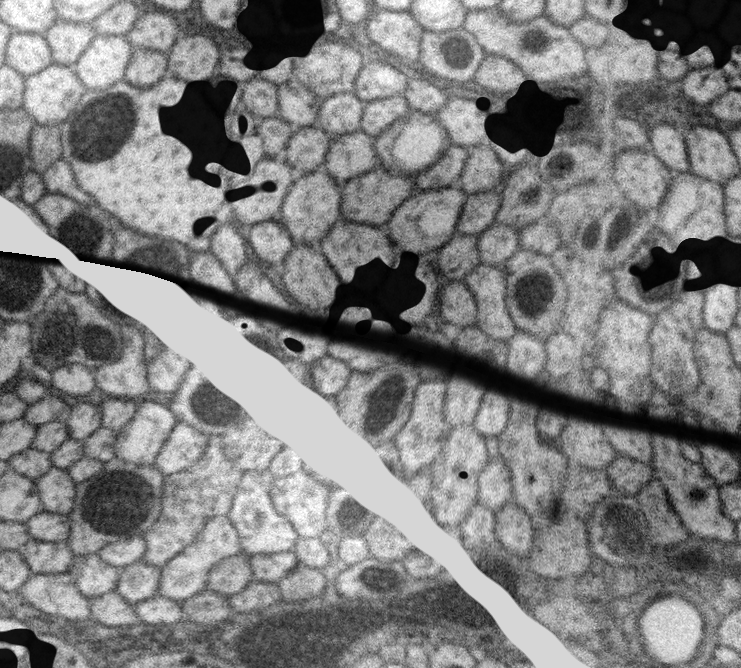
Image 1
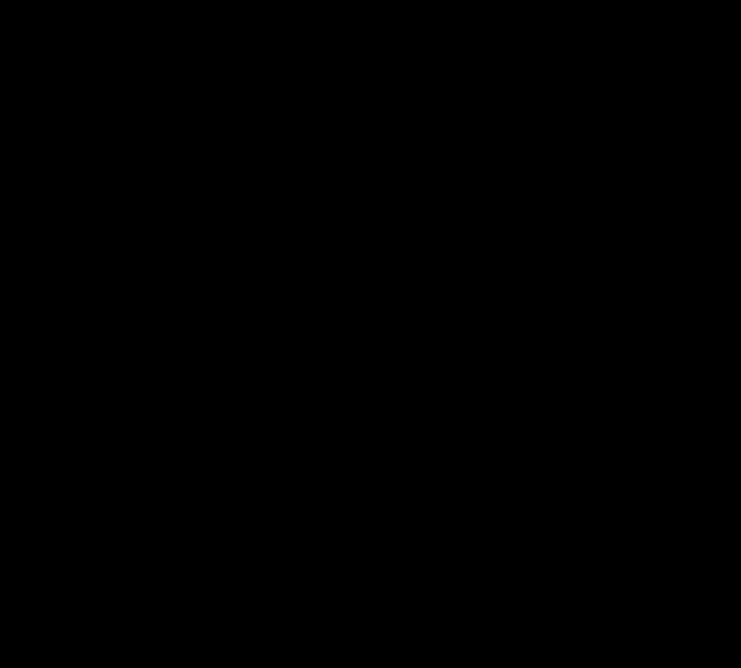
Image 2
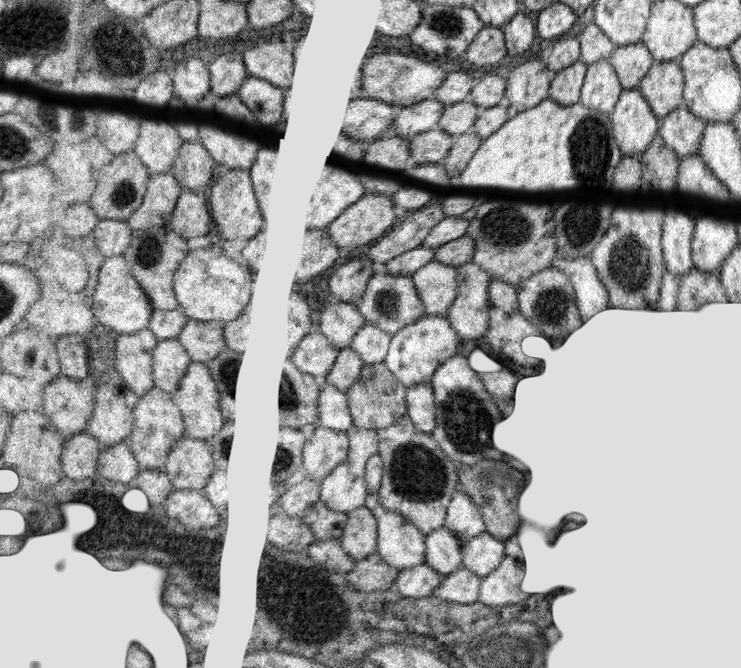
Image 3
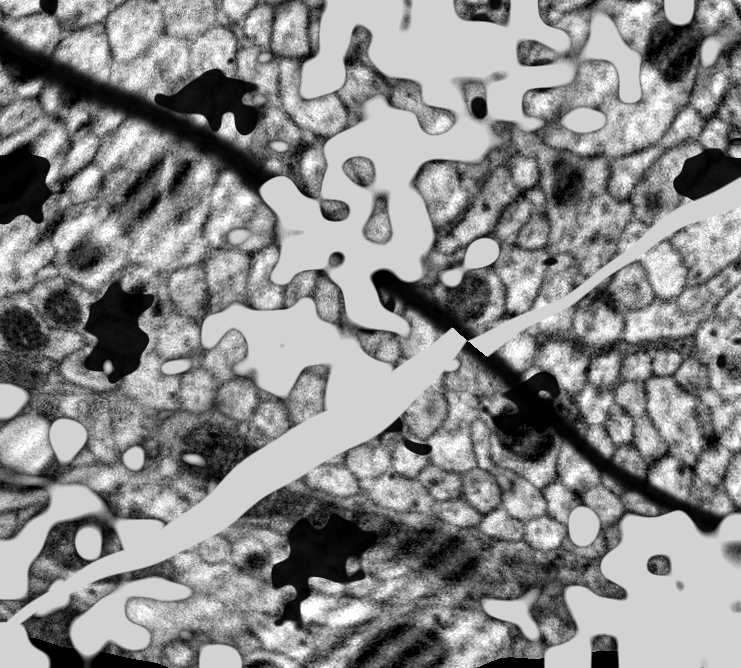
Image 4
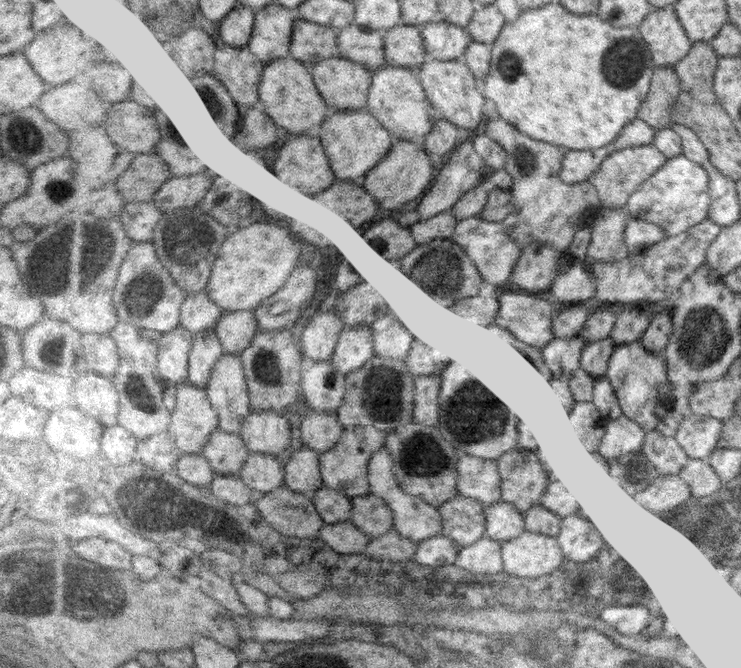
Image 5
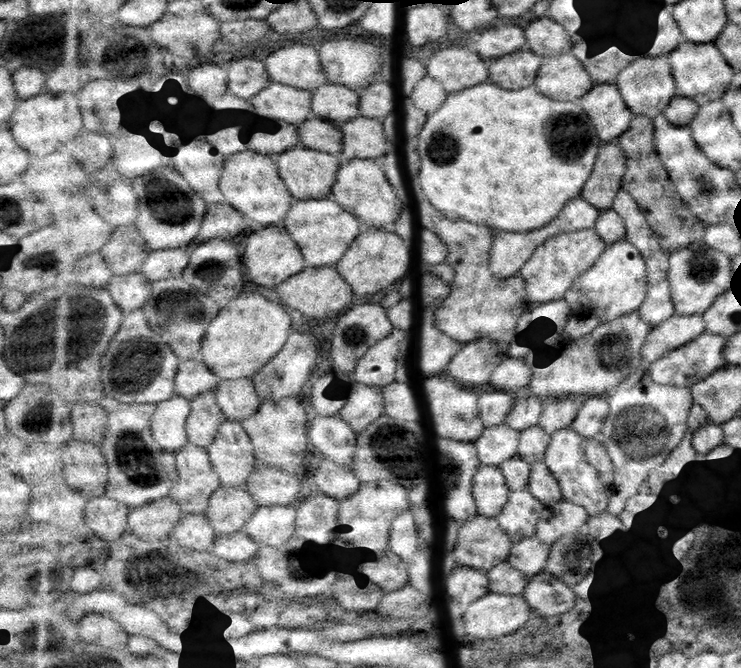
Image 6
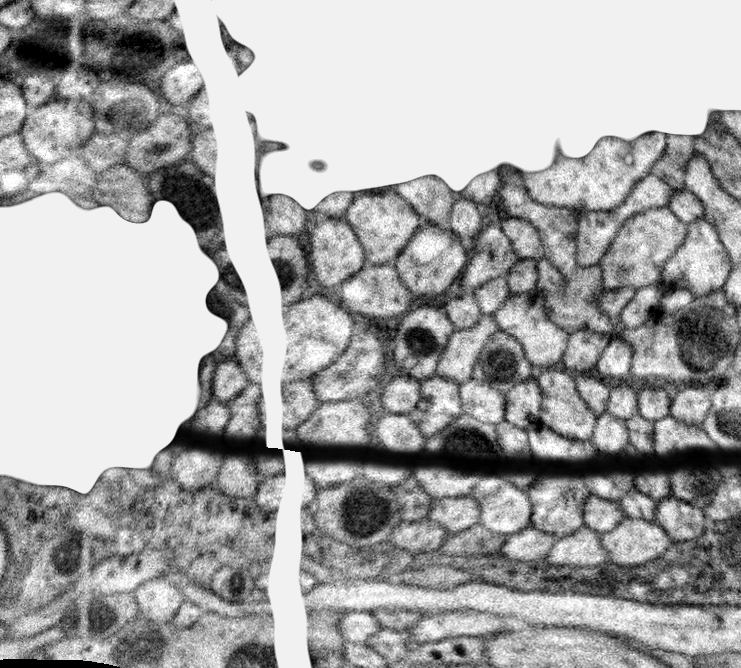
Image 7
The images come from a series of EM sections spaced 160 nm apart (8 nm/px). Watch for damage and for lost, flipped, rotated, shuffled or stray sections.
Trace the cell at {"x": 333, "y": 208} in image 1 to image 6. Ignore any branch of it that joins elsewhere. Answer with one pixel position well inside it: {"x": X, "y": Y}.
{"x": 362, "y": 187}

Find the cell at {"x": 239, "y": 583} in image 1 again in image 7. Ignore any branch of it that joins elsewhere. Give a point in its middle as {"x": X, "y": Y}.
{"x": 460, "y": 514}

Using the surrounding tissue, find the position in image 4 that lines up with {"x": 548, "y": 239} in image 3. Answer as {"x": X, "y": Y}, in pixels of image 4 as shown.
{"x": 621, "y": 221}

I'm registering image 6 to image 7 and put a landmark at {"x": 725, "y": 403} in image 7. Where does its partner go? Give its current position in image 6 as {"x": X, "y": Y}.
{"x": 631, "y": 412}

